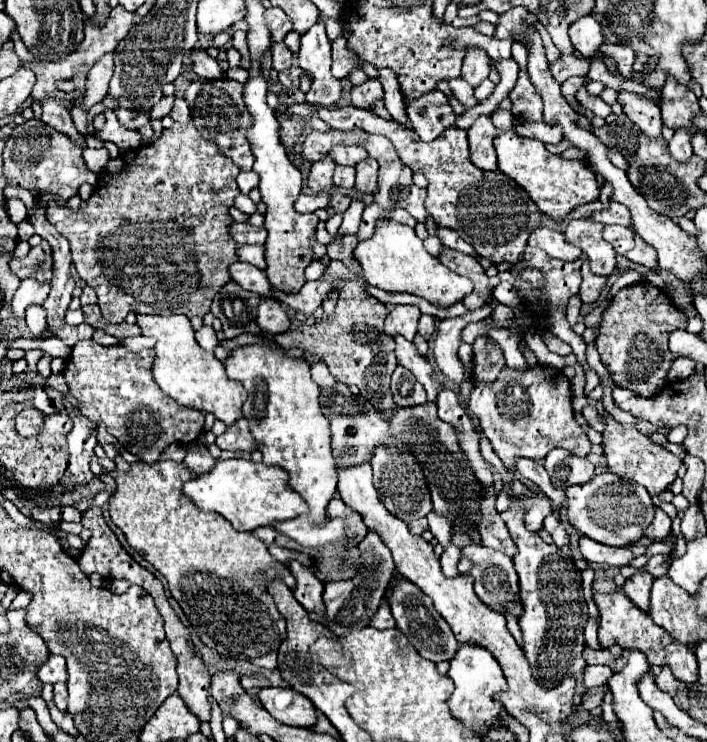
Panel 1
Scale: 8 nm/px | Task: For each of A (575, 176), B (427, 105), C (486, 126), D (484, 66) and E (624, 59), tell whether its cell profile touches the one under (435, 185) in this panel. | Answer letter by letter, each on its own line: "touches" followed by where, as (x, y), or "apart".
A: touches (523, 189)
B: touches (431, 140)
C: touches (470, 157)
D: apart
E: apart

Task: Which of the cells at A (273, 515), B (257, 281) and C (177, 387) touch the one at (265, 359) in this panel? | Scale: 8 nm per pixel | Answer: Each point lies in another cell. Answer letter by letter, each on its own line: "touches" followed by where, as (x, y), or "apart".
A: touches (292, 490)
B: apart
C: touches (242, 386)

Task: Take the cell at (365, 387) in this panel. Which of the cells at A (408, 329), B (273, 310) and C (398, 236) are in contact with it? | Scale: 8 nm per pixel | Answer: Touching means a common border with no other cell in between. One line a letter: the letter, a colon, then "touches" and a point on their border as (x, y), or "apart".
A: touches (383, 326)
B: touches (284, 331)
C: touches (358, 262)

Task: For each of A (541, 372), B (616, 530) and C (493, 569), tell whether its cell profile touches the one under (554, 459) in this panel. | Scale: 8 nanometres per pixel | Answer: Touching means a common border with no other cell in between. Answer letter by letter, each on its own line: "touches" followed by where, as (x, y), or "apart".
A: touches (576, 455)
B: touches (582, 483)
C: apart

